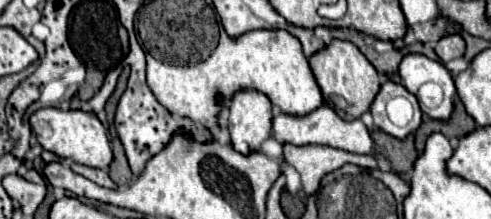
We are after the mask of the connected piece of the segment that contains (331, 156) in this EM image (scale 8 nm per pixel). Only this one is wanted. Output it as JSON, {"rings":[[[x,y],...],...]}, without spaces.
{"rings":[[[284,144],[284,160],[292,164],[300,176],[306,194],[314,194],[324,174],[338,170],[344,164],[356,164],[362,168],[376,168],[376,156],[372,154],[352,154],[344,150],[336,150],[330,146],[294,146]]]}

